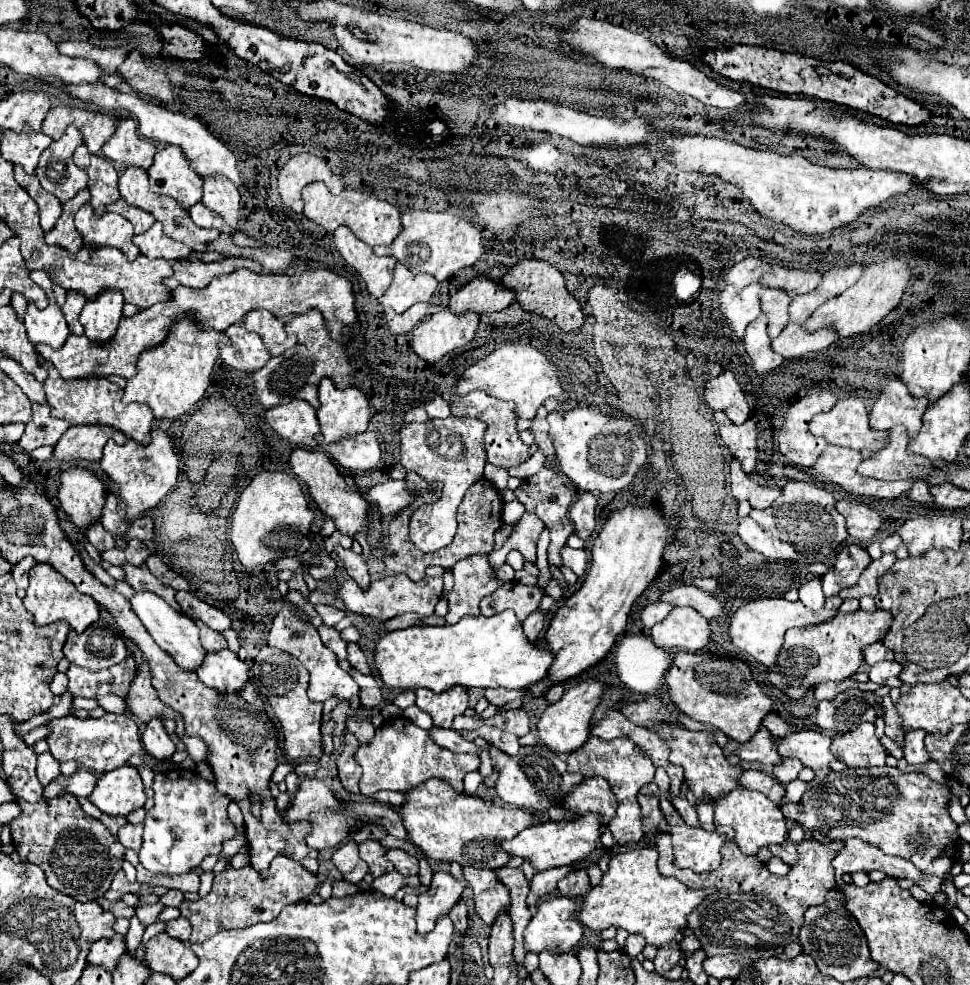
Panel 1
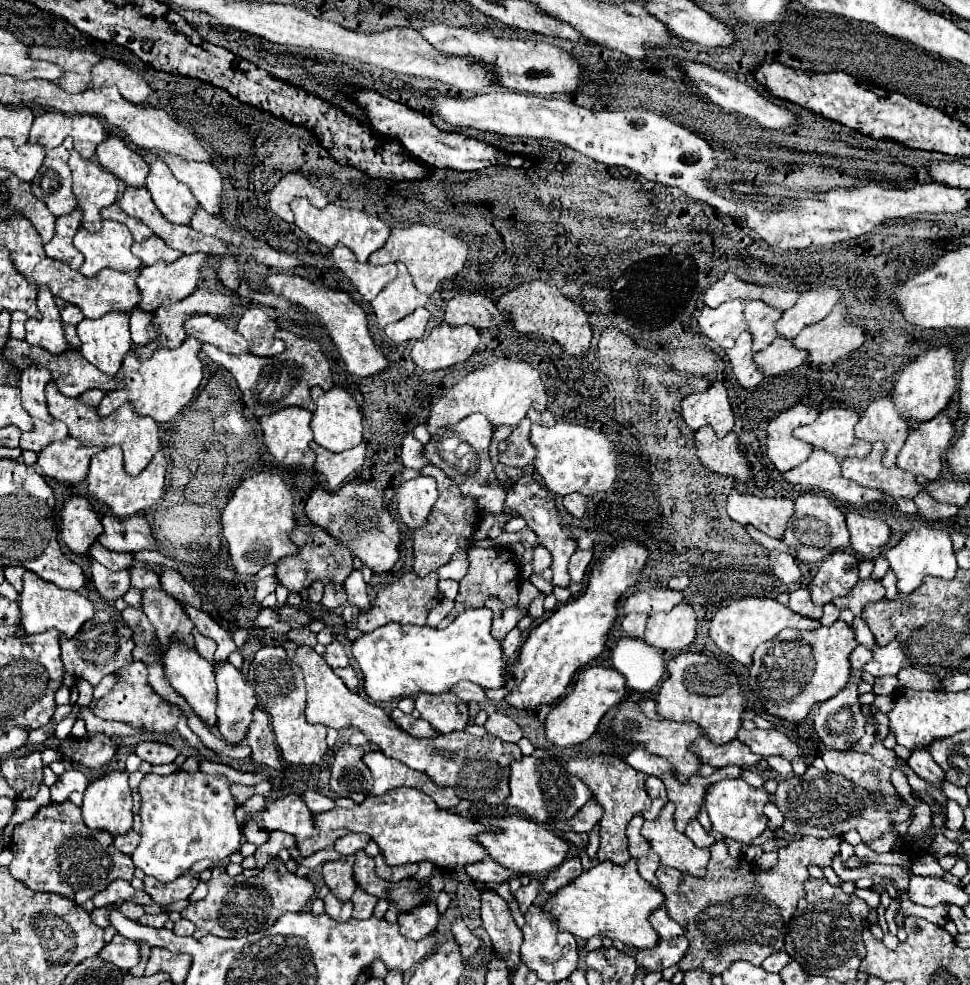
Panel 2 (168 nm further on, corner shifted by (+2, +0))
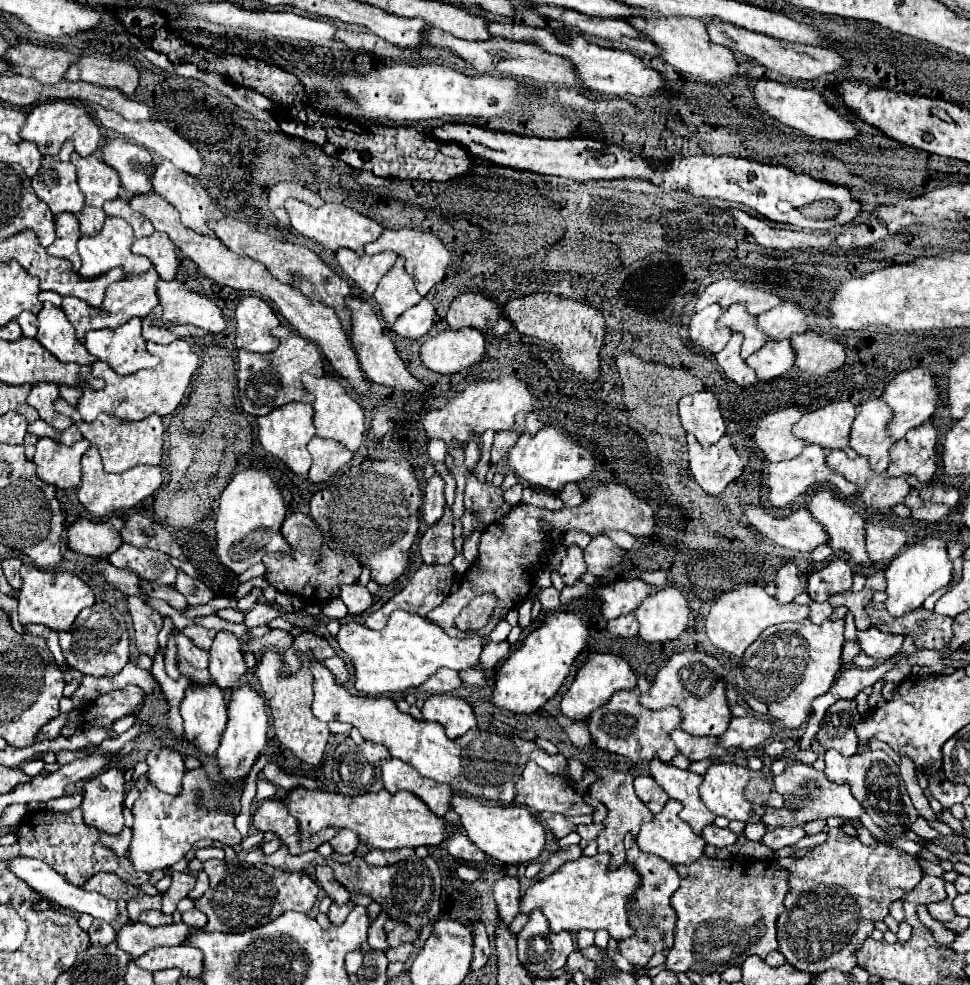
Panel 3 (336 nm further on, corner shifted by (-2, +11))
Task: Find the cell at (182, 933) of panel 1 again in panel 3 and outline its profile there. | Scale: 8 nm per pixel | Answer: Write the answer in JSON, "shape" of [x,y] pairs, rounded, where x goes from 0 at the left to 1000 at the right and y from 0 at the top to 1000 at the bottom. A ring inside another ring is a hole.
{"shape":[[[196,923],[196,925],[188,927],[188,937],[194,939],[194,941],[208,943],[212,939],[212,929],[208,925],[204,925],[204,923]]]}

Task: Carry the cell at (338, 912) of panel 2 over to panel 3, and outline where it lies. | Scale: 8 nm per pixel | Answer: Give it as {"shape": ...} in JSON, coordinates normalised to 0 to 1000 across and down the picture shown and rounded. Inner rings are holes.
{"shape":[[[359,915],[359,917],[355,917],[355,919],[340,919],[340,925],[338,925],[338,931],[340,931],[340,935],[344,937],[344,939],[351,939],[357,931],[359,931],[359,927],[365,923],[365,915]]]}

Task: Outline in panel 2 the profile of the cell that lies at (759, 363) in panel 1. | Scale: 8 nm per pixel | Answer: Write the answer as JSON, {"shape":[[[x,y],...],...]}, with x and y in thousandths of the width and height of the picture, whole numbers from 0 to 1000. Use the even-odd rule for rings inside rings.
{"shape":[[[769,337],[763,339],[763,343],[753,355],[748,355],[748,363],[765,394],[777,394],[786,388],[786,382],[779,380],[775,374],[775,359],[775,343]]]}

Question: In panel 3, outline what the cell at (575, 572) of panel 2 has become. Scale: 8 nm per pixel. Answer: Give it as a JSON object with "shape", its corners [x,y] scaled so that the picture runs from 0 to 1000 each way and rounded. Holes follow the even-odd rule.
{"shape":[[[614,543],[610,545],[608,553],[602,557],[602,572],[606,576],[606,582],[619,586],[629,576],[637,574],[641,568],[641,557],[635,555],[627,545]]]}

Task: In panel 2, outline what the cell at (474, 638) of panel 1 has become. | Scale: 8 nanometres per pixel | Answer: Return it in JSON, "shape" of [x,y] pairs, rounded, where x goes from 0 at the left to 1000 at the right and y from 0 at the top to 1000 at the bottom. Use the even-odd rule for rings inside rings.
{"shape":[[[493,617],[472,623],[468,631],[456,640],[402,631],[386,642],[373,644],[363,652],[363,666],[373,680],[375,703],[388,713],[400,713],[435,703],[456,705],[476,690],[497,698],[518,698],[522,690],[520,666],[515,652],[505,646],[505,634],[507,619]]]}

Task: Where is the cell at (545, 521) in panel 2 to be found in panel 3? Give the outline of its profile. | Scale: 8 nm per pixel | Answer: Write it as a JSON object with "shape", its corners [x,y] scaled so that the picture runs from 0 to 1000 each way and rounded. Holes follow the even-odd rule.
{"shape":[[[596,553],[584,555],[584,565],[577,572],[577,586],[584,594],[590,594],[598,588],[598,584],[604,580],[602,568],[600,568],[600,557]]]}

